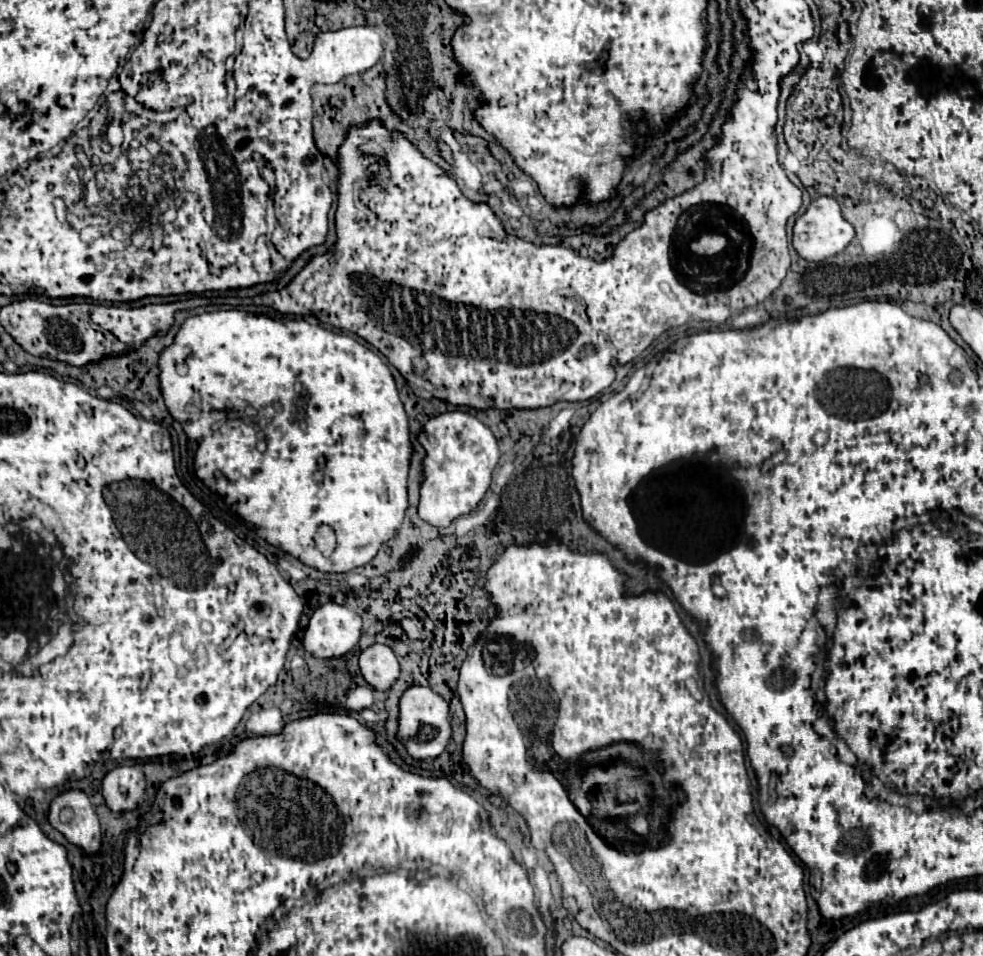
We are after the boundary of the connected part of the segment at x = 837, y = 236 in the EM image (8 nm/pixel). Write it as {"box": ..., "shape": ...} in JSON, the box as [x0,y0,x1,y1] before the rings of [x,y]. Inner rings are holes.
{"box":[792,197,854,261],"shape":[[[816,197],[812,199],[810,207],[796,217],[794,229],[792,229],[792,245],[798,251],[800,257],[808,261],[824,261],[826,257],[832,257],[852,241],[854,227],[840,215],[840,205],[832,197]]]}

